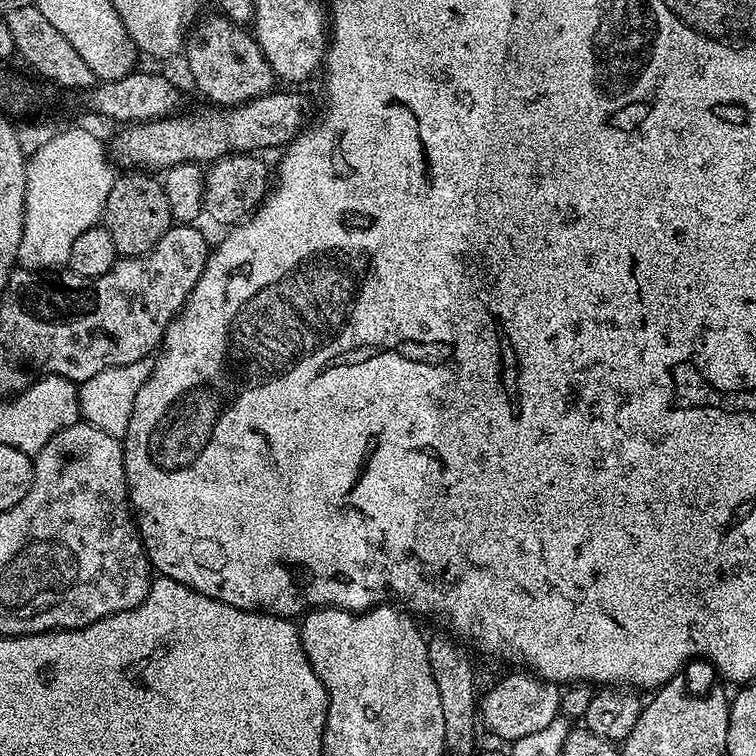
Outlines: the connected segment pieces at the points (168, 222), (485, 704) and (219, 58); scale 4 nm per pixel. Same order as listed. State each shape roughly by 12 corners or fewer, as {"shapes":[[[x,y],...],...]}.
{"shapes":[[[117,175],[102,227],[120,258],[146,254],[174,223],[164,185]],[[512,670],[478,700],[478,720],[511,742],[561,715],[561,685]],[[215,15],[182,49],[216,106],[268,95],[277,79],[255,35]]]}

